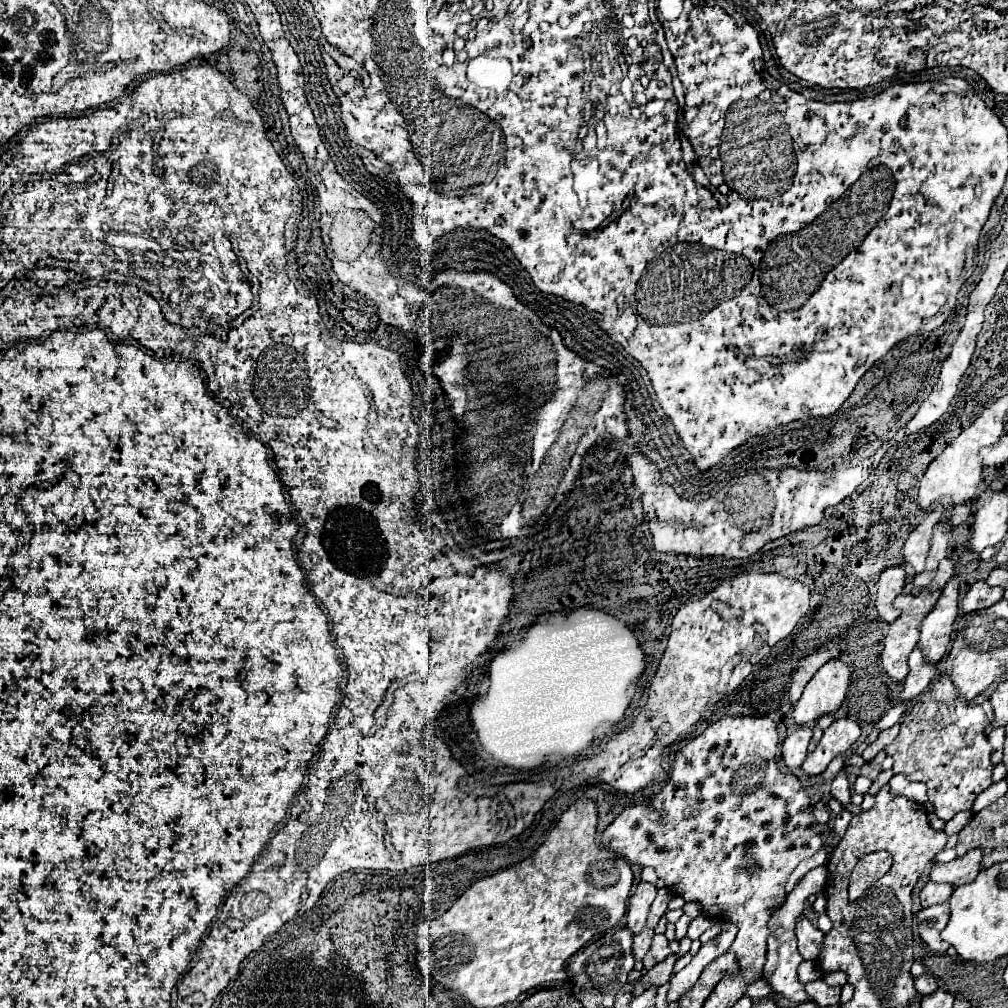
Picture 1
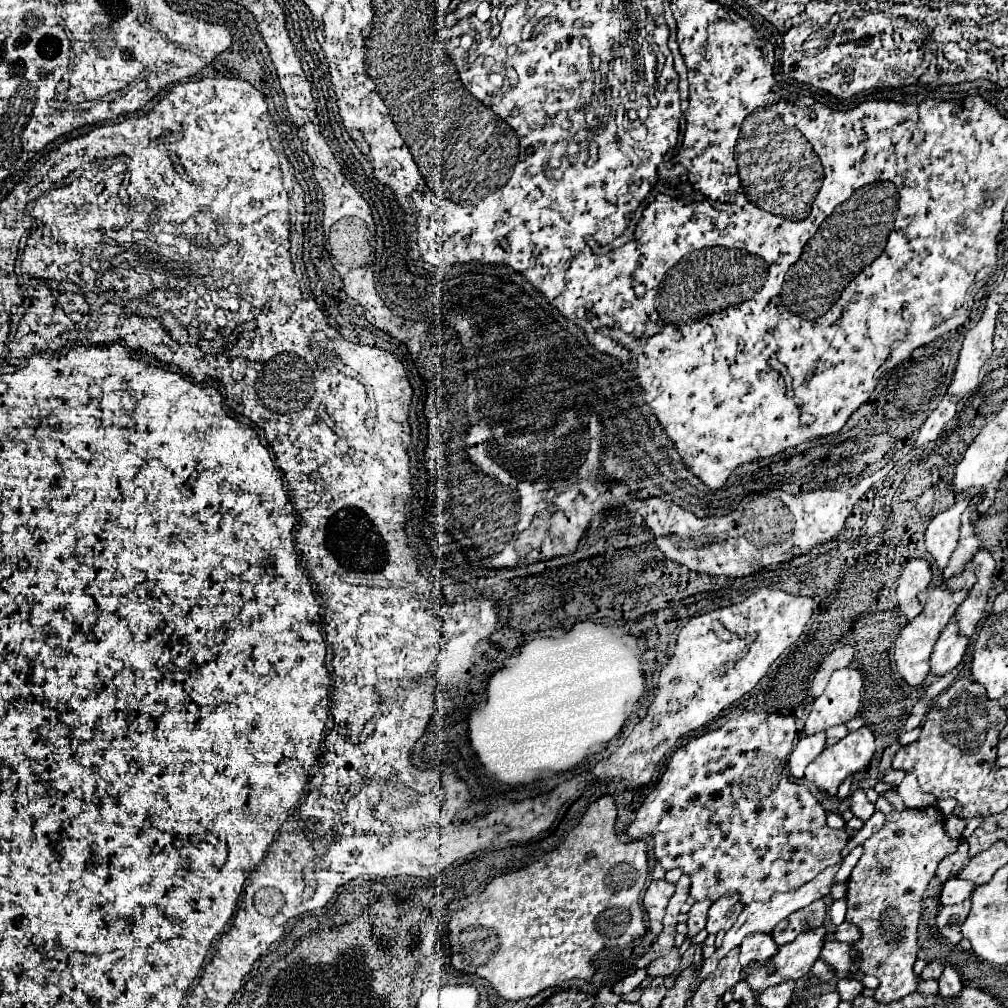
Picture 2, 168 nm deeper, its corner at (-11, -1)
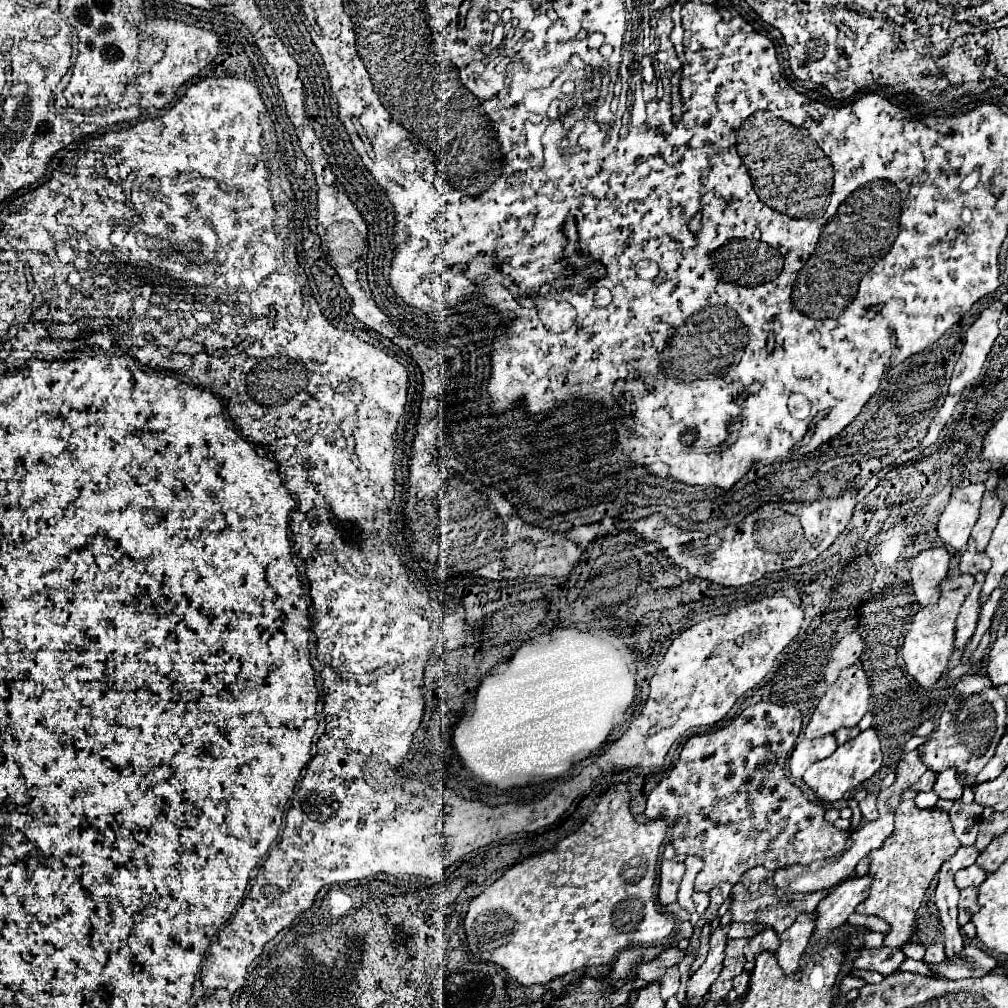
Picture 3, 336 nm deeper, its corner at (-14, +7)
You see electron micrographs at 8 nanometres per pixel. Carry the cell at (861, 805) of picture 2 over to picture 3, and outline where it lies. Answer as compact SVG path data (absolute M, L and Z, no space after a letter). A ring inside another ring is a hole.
M871 793L871 795L867 795L863 801L859 801L859 809L861 809L861 813L863 813L863 817L865 817L867 821L875 821L875 819L879 819L875 799L877 799L877 797Z

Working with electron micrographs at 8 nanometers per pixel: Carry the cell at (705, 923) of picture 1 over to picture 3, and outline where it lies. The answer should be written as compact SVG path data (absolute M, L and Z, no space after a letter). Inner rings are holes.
M755 867L749 869L739 883L733 887L731 897L731 913L733 913L733 921L743 921L743 923L765 923L768 927L773 928L778 934L783 933L797 919L797 915L801 913L811 913L817 909L819 901L827 895L827 891L819 891L819 893L791 893L788 897L777 897L775 895L775 883L773 883L773 875L775 871L763 869L763 867Z

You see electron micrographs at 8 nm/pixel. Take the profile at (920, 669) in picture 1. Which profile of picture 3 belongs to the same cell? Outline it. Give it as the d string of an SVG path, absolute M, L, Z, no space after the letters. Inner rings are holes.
M977 573L975 577L975 585L969 593L969 597L965 599L963 607L961 607L961 613L957 617L957 633L955 633L955 645L957 649L965 647L977 627L977 619L979 619L979 611L981 611L981 603L979 603L979 593L981 593L981 587L983 587L983 581L985 581L985 573Z

